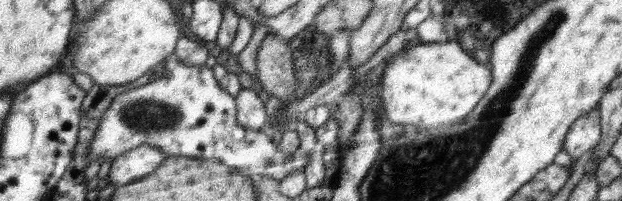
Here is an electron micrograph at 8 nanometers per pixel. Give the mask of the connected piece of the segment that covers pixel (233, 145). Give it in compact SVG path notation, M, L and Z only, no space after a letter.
M170 55L165 59L164 64L166 66L163 75L155 81L151 83L146 81L146 85L142 87L130 89L112 98L110 108L104 112L94 139L86 150L89 163L96 157L100 157L103 163L106 159L114 159L138 147L150 145L150 147L158 147L169 157L184 156L220 161L227 163L228 167L233 167L234 170L248 171L254 177L272 178L279 182L295 171L304 171L309 162L304 151L298 150L294 151L294 155L284 155L272 140L270 133L267 134L267 131L263 131L262 128L260 130L248 129L238 122L238 105L235 103L235 96L228 93L215 79L212 67L207 67L205 63L194 66L180 63L177 55Z

